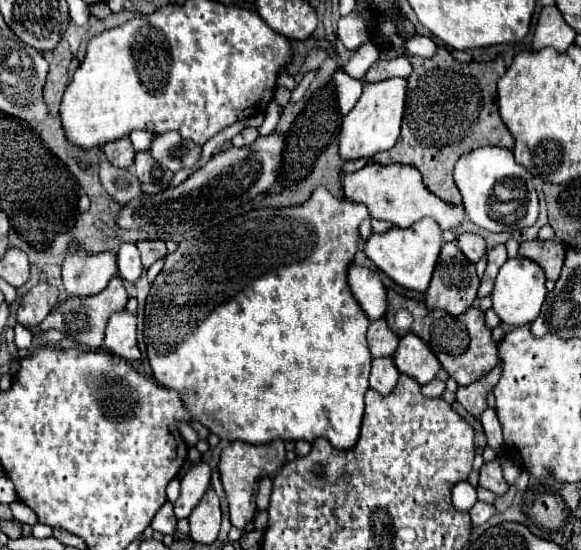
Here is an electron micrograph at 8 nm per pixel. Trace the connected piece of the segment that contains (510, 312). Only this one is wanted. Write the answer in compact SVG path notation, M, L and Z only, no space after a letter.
M514 257L514 259L508 259L498 277L496 277L496 283L494 283L494 291L492 291L492 299L494 299L494 311L498 313L498 317L502 319L502 323L506 325L512 325L512 327L522 327L522 325L530 325L538 313L540 313L540 307L546 299L546 275L544 275L544 269L534 263L532 259L528 257Z

